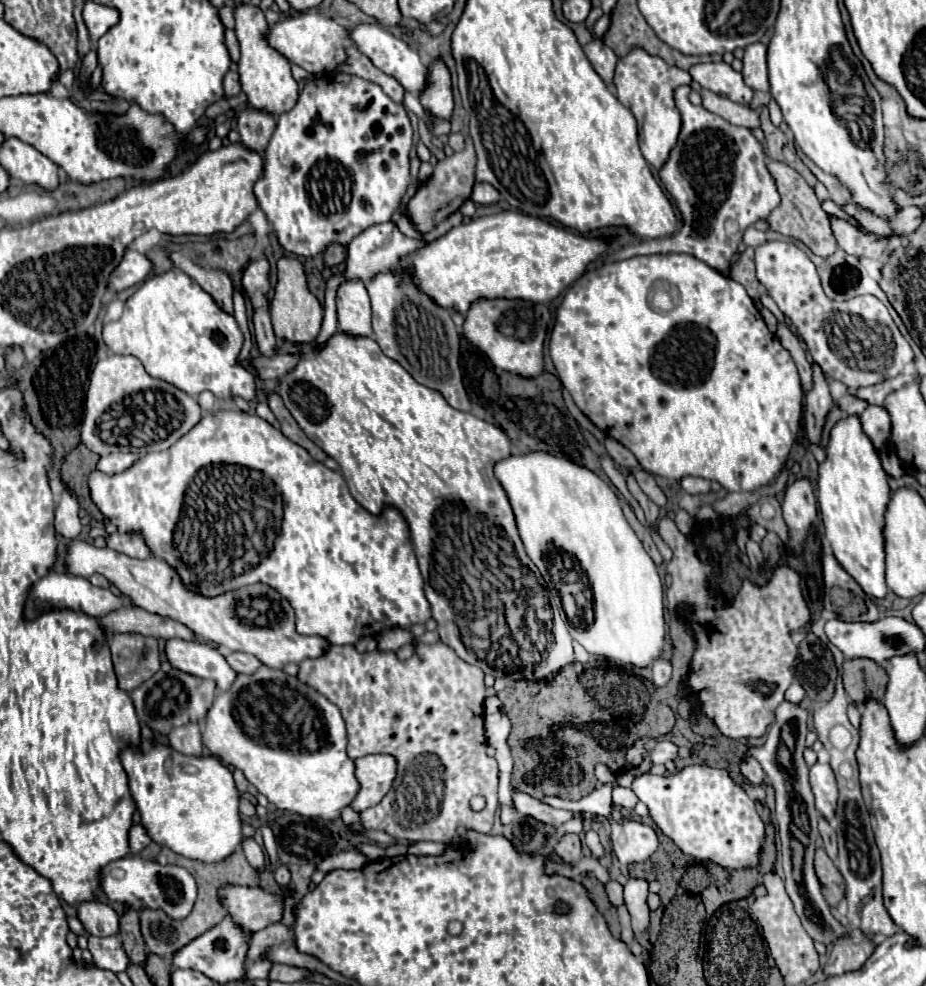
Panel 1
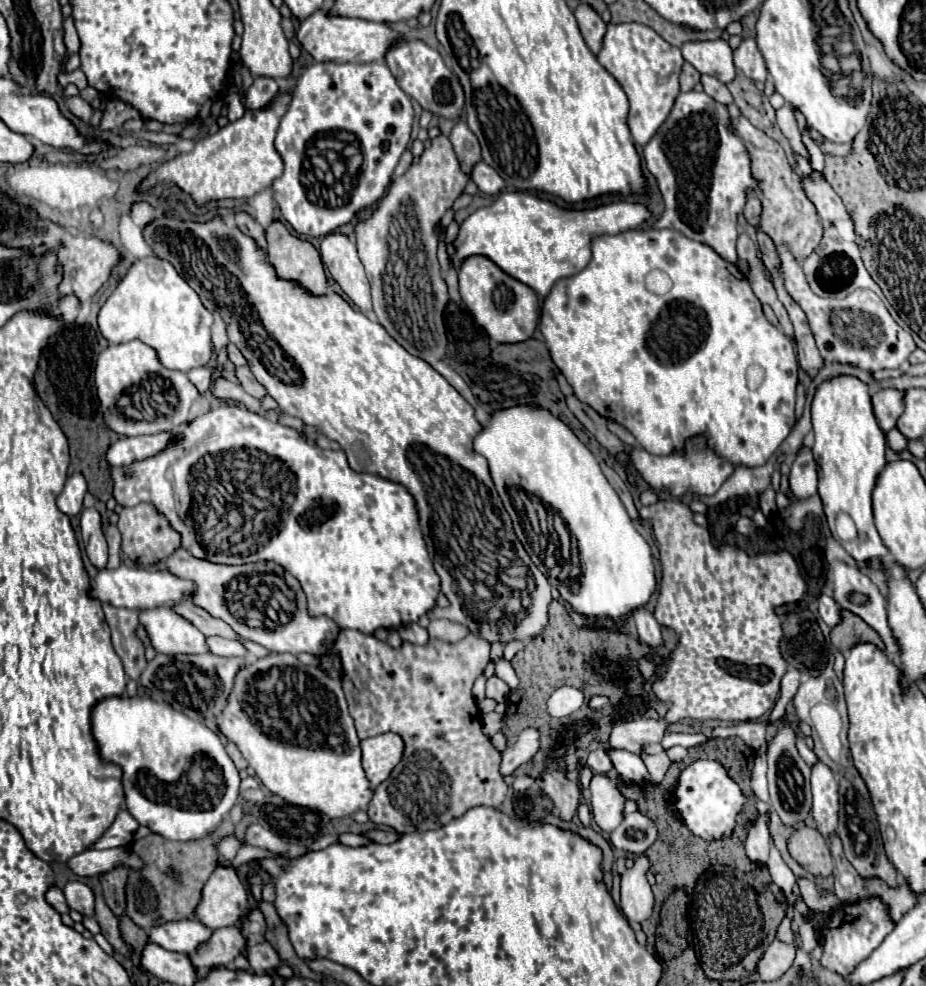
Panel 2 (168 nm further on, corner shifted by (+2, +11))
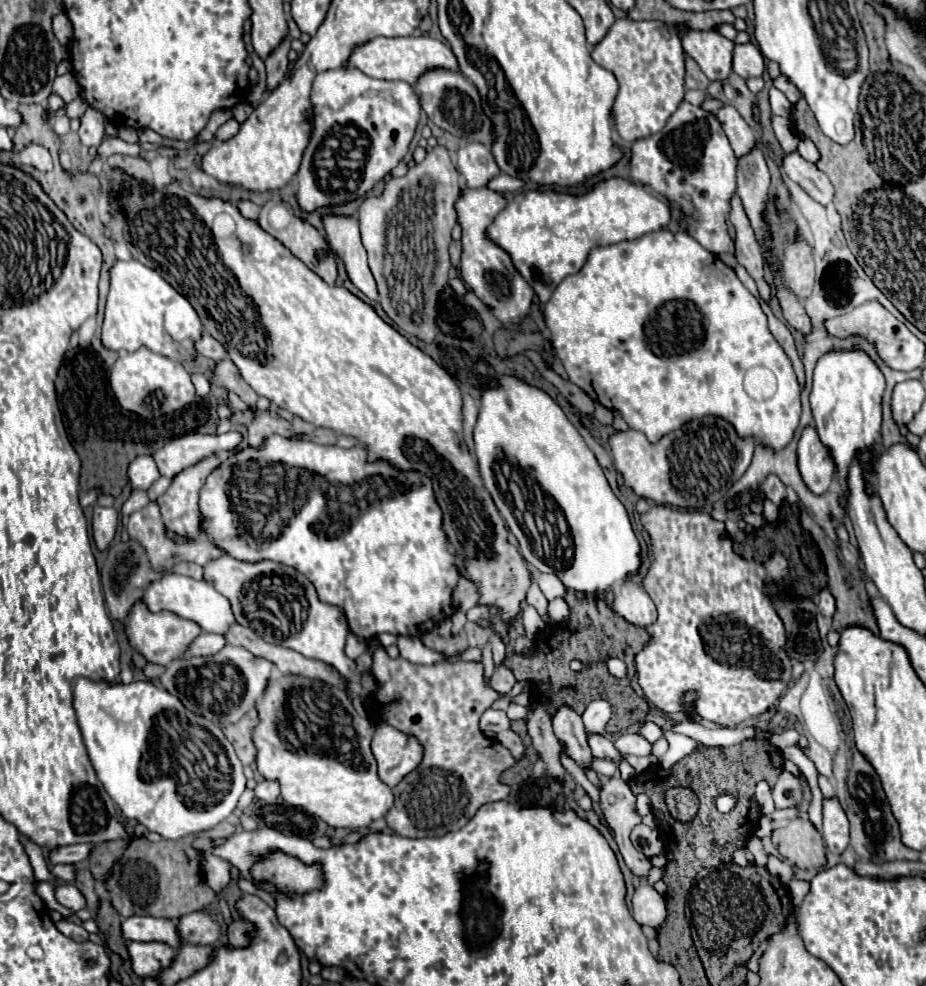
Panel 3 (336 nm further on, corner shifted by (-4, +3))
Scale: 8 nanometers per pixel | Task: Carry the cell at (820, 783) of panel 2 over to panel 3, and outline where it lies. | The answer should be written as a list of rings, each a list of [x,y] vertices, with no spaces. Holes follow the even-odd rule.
[[[837,798],[823,802],[823,836],[827,850],[841,854],[849,844],[849,820]]]

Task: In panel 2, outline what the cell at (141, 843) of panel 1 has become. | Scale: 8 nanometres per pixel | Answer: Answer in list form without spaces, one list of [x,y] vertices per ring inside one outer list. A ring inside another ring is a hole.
[[[121,810],[113,822],[113,826],[97,840],[97,844],[93,848],[117,848],[117,846],[127,846],[133,842],[133,834],[137,832],[139,822],[127,812]]]

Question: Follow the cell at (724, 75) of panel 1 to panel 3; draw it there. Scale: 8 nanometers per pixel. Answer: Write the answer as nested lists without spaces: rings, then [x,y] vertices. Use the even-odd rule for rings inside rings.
[[[717,30],[687,32],[683,36],[683,50],[689,54],[709,80],[725,80],[731,74],[733,42]]]

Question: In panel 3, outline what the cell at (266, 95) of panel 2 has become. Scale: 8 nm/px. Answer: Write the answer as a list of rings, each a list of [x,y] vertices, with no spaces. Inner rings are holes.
[[[285,36],[279,46],[271,52],[271,56],[265,58],[265,66],[267,66],[267,90],[277,88],[277,84],[285,78],[289,60],[287,60],[287,52],[291,50],[291,38]]]

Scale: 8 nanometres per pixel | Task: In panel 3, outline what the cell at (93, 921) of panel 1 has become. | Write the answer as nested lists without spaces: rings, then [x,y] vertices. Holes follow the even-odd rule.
[[[61,884],[61,886],[57,886],[55,888],[55,900],[61,906],[69,908],[71,912],[77,912],[77,910],[85,908],[85,898],[83,898],[83,894],[73,884]]]

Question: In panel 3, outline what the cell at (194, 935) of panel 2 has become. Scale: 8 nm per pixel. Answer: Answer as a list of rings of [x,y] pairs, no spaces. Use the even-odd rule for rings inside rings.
[[[129,916],[121,922],[121,934],[125,940],[137,942],[165,942],[171,948],[179,948],[179,934],[177,926],[165,918],[153,916]]]

